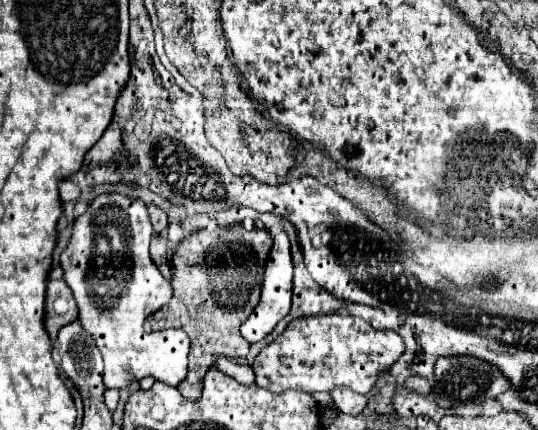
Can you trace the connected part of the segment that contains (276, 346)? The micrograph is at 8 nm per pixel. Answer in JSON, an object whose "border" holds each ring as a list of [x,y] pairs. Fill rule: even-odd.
{"border":[[[313,315],[291,321],[253,361],[255,383],[281,393],[299,389],[305,393],[351,387],[355,393],[369,393],[379,371],[391,367],[403,353],[403,339],[389,329],[377,331],[361,317],[353,315]]]}

